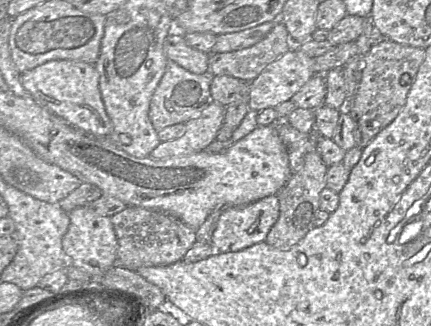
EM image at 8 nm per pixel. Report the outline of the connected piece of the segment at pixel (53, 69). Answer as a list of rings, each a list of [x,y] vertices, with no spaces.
[[[52,60],[21,73],[21,83],[28,94],[60,119],[93,137],[107,138],[112,131],[99,88],[95,65],[73,61]]]

